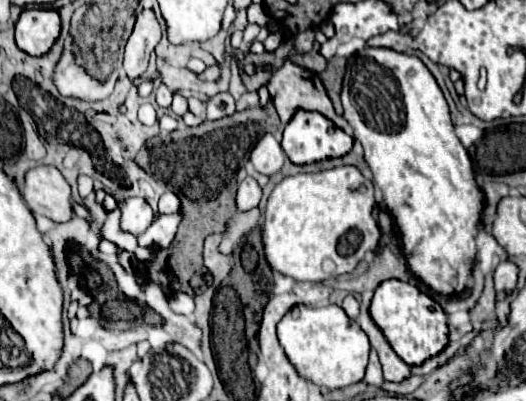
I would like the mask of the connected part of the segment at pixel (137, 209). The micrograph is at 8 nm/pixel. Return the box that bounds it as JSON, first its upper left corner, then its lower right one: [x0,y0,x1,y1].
[121,196,153,234]

